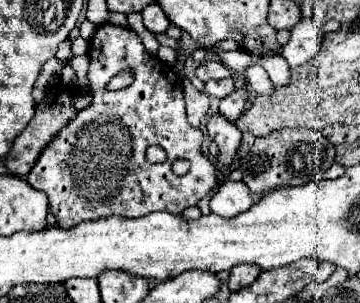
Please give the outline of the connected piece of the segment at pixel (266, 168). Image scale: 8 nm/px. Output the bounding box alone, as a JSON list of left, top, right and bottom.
[239,128,335,202]

